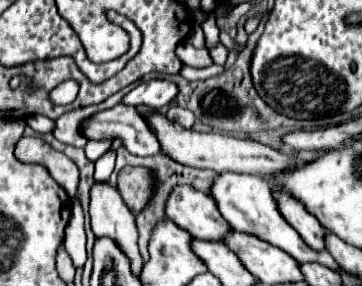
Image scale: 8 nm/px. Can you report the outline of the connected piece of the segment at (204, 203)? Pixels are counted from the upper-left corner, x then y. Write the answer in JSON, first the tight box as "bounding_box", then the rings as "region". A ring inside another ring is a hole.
{"bounding_box":[165,185,231,243],"region":[[[189,185],[175,187],[175,191],[171,193],[171,197],[167,201],[165,211],[167,211],[167,217],[171,221],[175,221],[175,225],[185,229],[193,237],[201,237],[201,241],[219,241],[219,243],[223,243],[223,233],[227,233],[227,229],[231,229],[227,225],[227,221],[223,221],[223,215],[215,207],[215,201],[211,201],[211,195],[205,195],[205,193],[189,187]]]}

